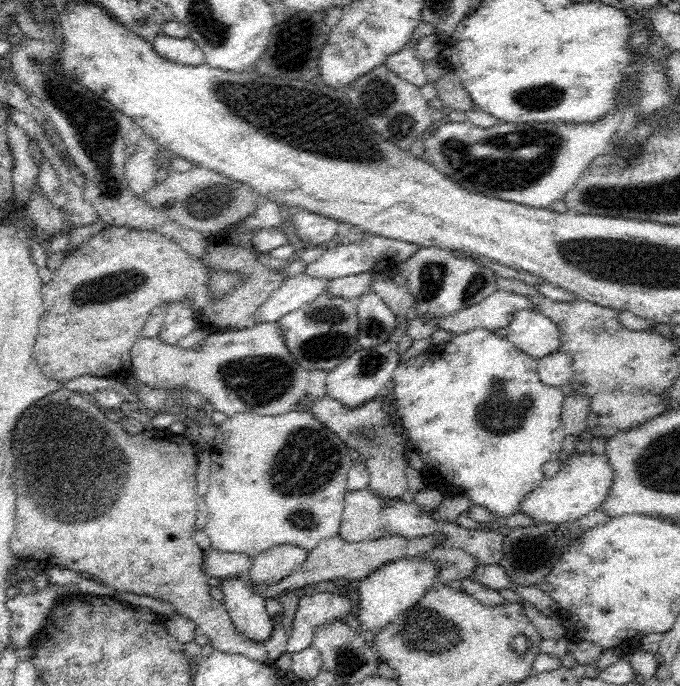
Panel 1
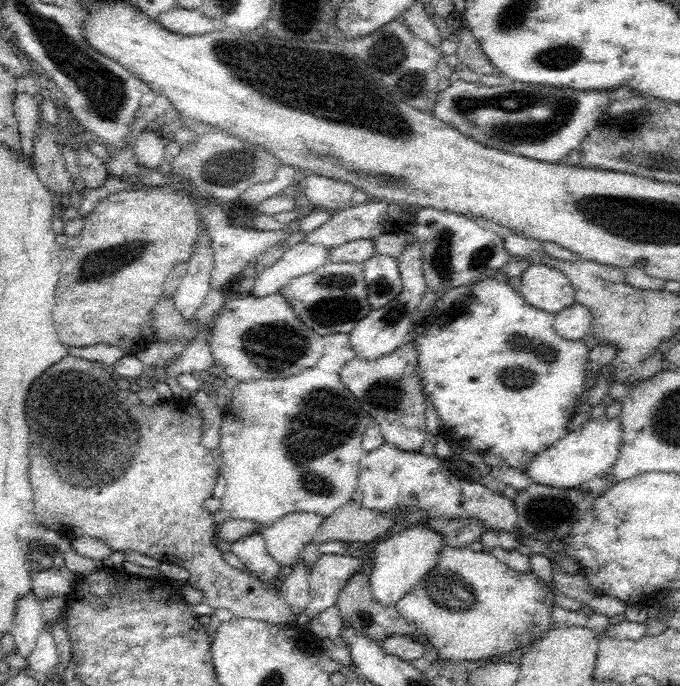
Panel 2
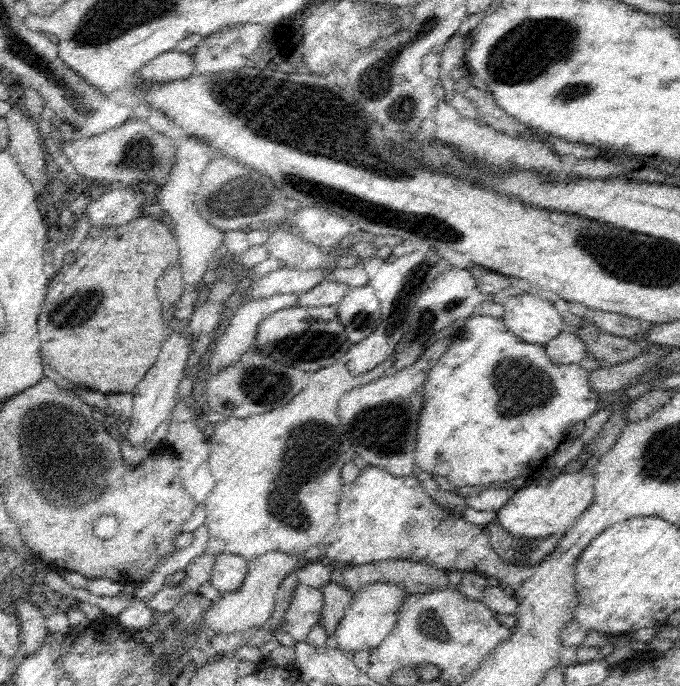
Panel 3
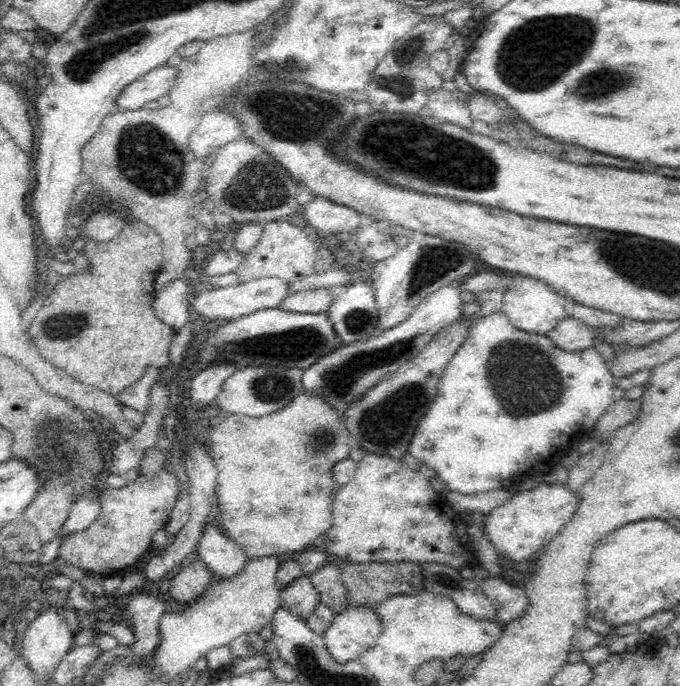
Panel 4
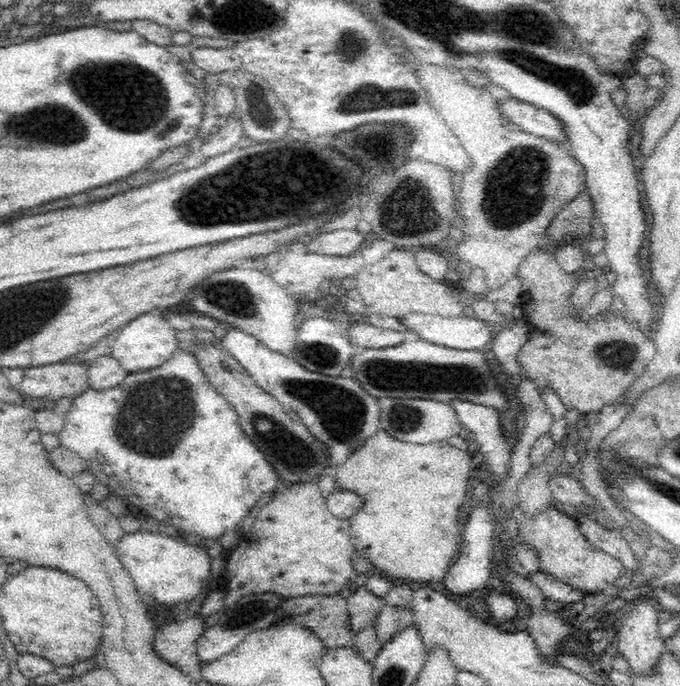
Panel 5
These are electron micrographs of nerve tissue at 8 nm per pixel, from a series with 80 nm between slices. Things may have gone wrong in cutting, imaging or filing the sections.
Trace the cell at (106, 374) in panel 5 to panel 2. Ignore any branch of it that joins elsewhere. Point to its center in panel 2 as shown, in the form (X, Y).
(574, 323)

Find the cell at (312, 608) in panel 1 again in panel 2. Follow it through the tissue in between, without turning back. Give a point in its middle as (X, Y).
(329, 574)

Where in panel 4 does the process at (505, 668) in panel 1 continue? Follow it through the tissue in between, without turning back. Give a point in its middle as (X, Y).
(417, 628)

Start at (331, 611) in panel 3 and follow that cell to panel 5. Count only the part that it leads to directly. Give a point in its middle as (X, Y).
(363, 606)

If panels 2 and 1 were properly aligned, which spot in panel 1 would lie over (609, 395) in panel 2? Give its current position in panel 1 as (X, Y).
(593, 436)

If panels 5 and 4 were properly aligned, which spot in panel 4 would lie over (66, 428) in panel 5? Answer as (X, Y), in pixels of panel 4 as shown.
(614, 383)

